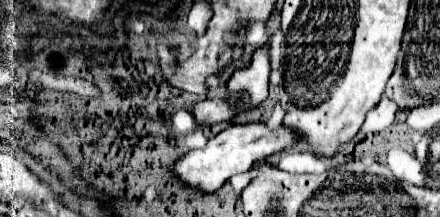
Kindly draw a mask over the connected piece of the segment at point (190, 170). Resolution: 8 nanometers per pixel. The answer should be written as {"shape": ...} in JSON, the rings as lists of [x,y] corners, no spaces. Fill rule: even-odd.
{"shape":[[[247,123],[247,125],[231,125],[227,129],[223,129],[219,135],[215,135],[213,139],[209,139],[209,143],[203,149],[193,149],[187,155],[183,155],[173,171],[175,175],[185,181],[189,187],[199,189],[203,193],[213,193],[217,189],[221,189],[221,185],[231,179],[237,173],[249,171],[253,163],[257,161],[265,161],[271,155],[277,155],[293,145],[299,145],[303,141],[301,133],[297,133],[295,129],[289,129],[285,125],[279,125],[277,129],[269,129],[265,123]]]}

